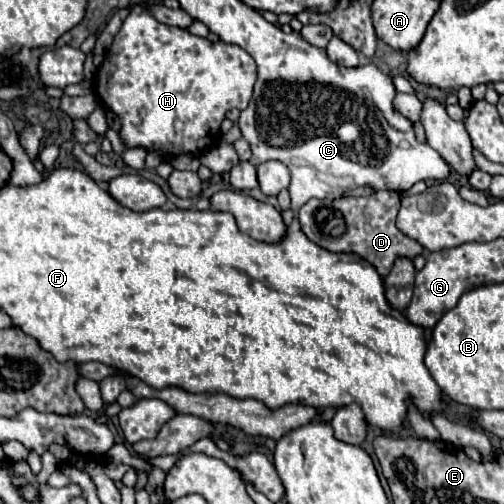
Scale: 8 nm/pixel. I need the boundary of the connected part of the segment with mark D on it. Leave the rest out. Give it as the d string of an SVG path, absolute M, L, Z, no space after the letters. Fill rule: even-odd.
M381 190L363 198L355 198L355 196L345 196L337 200L313 198L305 206L301 206L297 218L303 234L321 248L331 252L355 252L365 260L369 260L381 276L387 276L397 258L401 256L415 258L417 254L423 252L423 248L415 240L405 236L395 226L399 206L401 200L397 192Z

